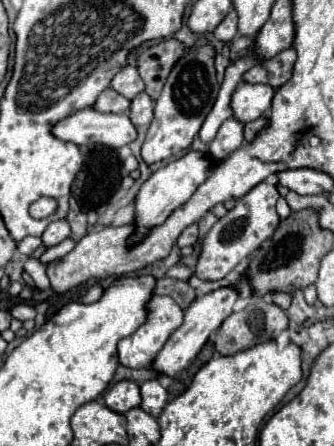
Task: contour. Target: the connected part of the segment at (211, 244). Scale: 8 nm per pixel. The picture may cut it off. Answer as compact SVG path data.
M261 182L245 196L241 196L233 210L229 210L219 222L213 224L209 234L203 238L203 248L195 266L195 276L201 280L221 280L225 278L241 258L247 258L253 250L257 250L279 226L279 216L275 212L275 204L279 200L277 186L271 182Z

